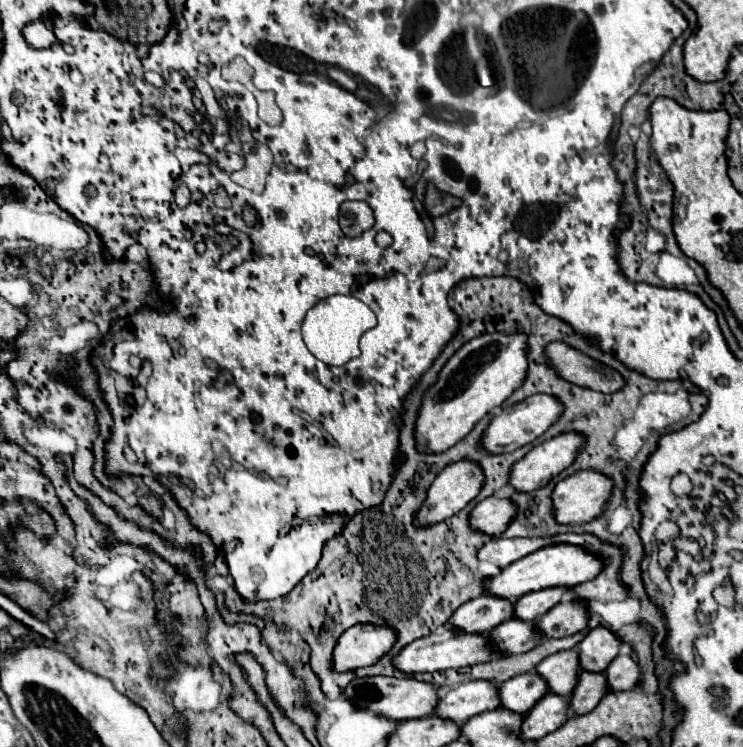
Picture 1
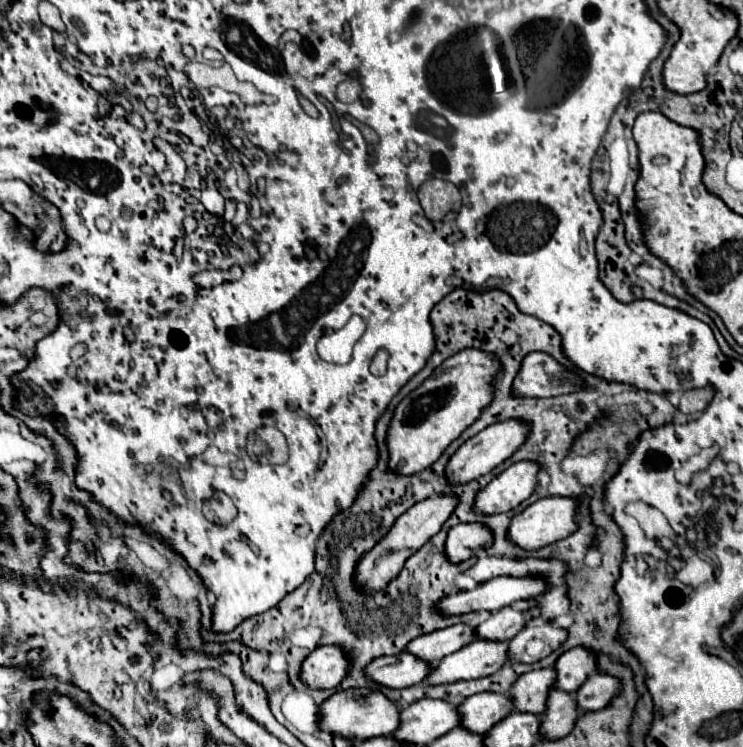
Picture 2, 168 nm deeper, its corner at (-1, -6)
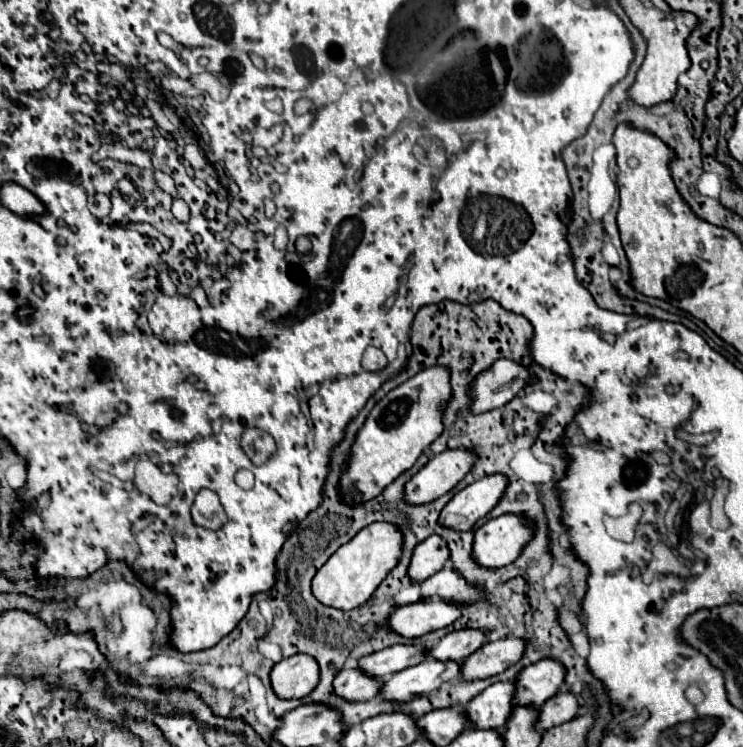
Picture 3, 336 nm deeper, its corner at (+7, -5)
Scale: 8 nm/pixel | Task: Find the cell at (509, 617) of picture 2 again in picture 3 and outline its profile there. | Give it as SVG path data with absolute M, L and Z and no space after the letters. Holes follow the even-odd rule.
M461 629L445 635L439 643L425 651L427 657L437 661L463 661L483 645L485 633L479 629Z

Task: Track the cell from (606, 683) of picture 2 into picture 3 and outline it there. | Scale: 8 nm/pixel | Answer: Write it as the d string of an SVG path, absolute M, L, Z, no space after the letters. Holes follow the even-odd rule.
M561 691L561 693L553 695L551 699L547 699L539 707L535 729L537 731L547 731L555 725L571 721L575 717L575 713L577 713L577 701L573 701L573 693Z

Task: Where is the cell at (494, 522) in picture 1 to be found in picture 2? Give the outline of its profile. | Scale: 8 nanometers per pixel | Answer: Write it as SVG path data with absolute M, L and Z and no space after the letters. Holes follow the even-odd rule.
M481 522L457 524L449 530L445 552L451 562L463 562L479 552L479 548L489 548L493 544L493 532Z

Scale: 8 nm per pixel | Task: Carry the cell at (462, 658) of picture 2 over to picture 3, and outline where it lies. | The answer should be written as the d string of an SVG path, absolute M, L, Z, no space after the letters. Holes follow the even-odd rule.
M421 661L401 673L393 673L389 679L383 681L379 689L379 697L383 701L397 701L405 703L415 697L425 697L427 693L441 687L441 683L457 679L457 665L455 661Z

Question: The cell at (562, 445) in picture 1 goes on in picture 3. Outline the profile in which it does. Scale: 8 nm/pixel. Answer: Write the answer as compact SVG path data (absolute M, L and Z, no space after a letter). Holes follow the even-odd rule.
M489 475L467 485L463 491L455 493L451 501L441 509L439 525L449 527L453 531L473 529L475 521L485 517L489 509L497 505L505 487L507 487L505 475Z

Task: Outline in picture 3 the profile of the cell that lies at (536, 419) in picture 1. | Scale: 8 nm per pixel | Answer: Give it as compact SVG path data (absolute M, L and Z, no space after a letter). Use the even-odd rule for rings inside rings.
M453 449L435 455L419 473L415 473L403 491L407 505L425 505L451 491L473 467L473 453Z

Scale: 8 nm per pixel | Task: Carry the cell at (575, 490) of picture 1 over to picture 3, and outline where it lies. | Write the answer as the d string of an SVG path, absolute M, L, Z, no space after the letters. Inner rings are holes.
M497 517L487 521L475 531L473 539L473 561L485 569L499 569L513 563L521 545L529 541L529 525L525 521L517 521L517 517Z

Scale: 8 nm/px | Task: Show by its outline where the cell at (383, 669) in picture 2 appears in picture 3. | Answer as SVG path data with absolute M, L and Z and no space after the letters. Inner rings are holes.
M357 667L341 669L333 679L333 693L349 703L353 701L369 701L377 697L377 685L381 681L369 681L365 673L357 673Z

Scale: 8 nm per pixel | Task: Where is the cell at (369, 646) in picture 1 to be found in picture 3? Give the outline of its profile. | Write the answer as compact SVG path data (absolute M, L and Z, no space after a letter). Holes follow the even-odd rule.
M303 653L287 657L273 665L269 679L279 699L301 699L319 683L317 661Z

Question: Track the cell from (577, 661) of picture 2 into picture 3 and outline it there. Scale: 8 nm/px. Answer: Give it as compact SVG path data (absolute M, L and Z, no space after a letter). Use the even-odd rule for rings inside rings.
M537 661L523 667L515 677L515 707L541 707L549 697L553 697L565 681L565 669L557 661Z

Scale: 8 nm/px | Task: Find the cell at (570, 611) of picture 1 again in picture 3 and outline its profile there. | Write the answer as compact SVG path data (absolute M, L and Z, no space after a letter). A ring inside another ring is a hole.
M517 637L487 643L461 661L461 679L475 681L503 673L523 657L523 651L525 643Z

